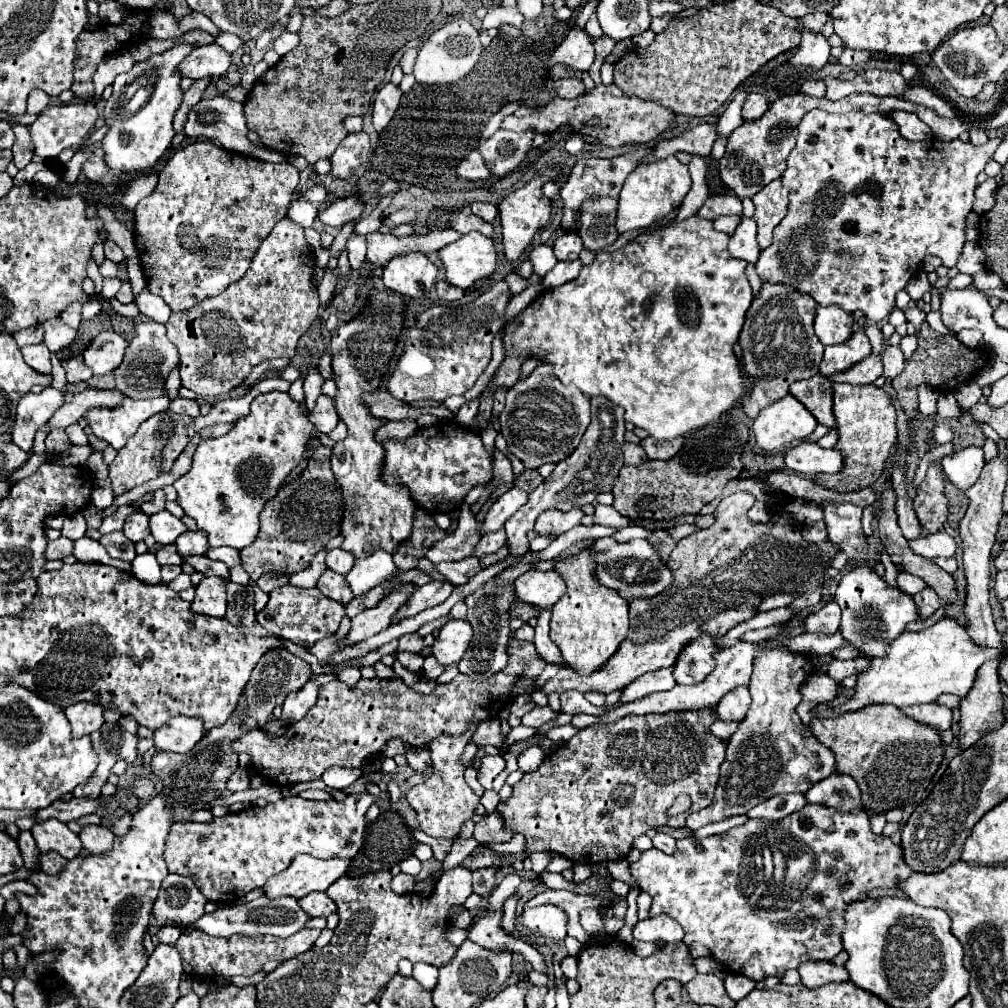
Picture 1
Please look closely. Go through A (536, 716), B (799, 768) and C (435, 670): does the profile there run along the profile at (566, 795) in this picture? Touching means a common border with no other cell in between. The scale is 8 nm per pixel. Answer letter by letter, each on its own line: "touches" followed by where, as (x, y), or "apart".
A: apart
B: touches (715, 787)
C: apart

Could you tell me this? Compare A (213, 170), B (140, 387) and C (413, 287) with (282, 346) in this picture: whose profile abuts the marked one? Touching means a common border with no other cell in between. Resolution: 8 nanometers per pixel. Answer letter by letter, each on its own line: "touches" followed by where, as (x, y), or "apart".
A: touches (237, 279)
B: touches (174, 345)
C: apart

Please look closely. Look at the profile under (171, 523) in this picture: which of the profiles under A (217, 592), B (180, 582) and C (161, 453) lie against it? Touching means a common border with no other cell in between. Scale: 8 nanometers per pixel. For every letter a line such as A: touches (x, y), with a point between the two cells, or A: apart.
A: apart
B: apart
C: apart

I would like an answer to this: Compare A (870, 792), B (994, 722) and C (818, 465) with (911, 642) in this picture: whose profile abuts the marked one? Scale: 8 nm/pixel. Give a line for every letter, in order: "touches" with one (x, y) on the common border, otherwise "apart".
A: touches (867, 707)
B: touches (976, 676)
C: apart

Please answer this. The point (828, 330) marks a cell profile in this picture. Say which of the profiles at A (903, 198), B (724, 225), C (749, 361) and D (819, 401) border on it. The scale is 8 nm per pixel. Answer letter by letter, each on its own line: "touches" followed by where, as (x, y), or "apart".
A: touches (835, 305)
B: apart
C: touches (813, 328)
D: apart

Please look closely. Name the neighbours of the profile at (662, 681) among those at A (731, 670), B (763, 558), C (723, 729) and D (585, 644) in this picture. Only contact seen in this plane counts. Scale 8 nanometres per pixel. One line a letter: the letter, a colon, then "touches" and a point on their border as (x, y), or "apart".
A: touches (647, 695)
B: touches (648, 672)
C: apart
D: apart

